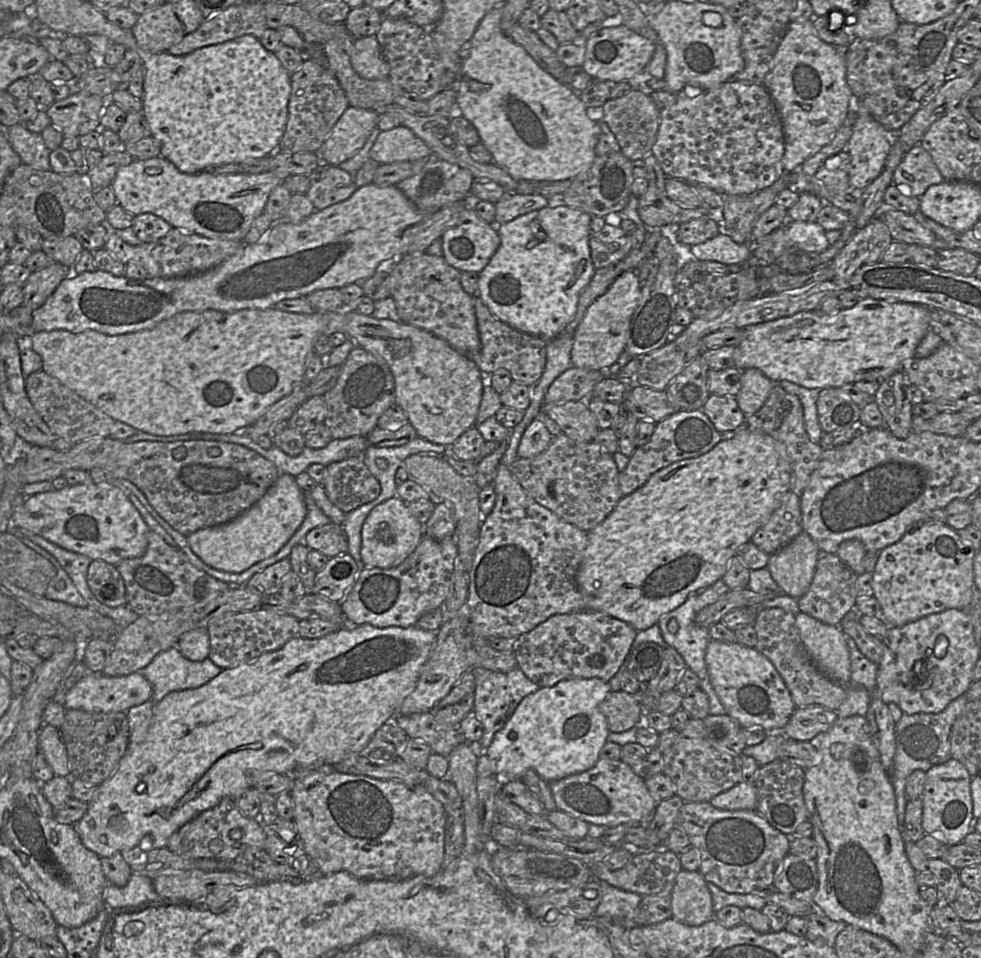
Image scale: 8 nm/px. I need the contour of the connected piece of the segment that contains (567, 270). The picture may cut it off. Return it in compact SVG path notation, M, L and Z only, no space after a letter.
M560 205L555 209L549 207L540 210L532 211L523 216L519 216L514 220L498 225L498 234L500 237L500 245L497 251L486 267L478 274L478 297L488 307L490 312L500 321L506 323L510 327L536 337L541 337L547 341L552 340L559 334L563 333L566 326L572 321L575 316L579 297L585 287L591 281L596 269L591 259L589 247L590 238L590 223L592 216L578 209L570 208L566 205Z

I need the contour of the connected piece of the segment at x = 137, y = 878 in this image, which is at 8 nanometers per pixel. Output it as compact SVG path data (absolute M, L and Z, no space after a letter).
M132 873L128 883L119 887L107 883L103 891L104 905L109 909L139 906L141 904L163 900L153 886L153 879Z

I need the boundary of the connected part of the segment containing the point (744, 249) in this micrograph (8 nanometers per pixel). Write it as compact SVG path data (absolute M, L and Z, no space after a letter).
M718 233L714 238L704 243L687 246L672 236L671 244L682 261L697 259L699 261L716 261L725 265L745 262L751 255L751 246L738 244L728 235Z

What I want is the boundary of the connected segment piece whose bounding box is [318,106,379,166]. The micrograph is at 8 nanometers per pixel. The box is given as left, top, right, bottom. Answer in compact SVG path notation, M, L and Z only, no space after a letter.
M349 106L318 151L321 163L338 166L352 158L377 127L378 120L379 114L373 110Z

